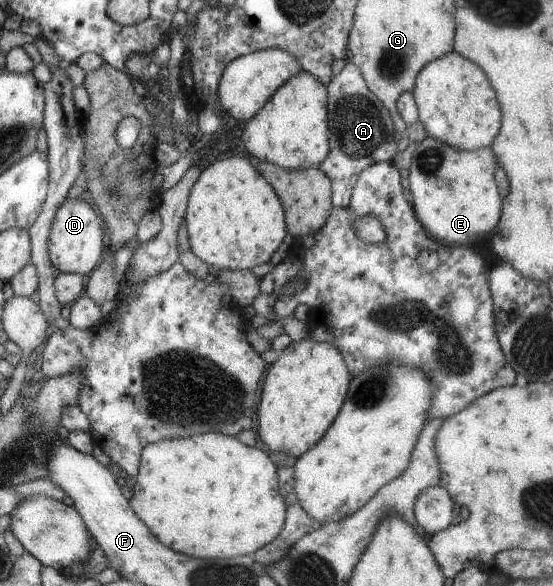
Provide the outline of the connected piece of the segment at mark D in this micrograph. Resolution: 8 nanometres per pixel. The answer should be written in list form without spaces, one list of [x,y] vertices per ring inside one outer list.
[[[76,196],[64,198],[55,209],[47,237],[47,252],[50,263],[58,273],[84,275],[92,271],[102,260],[102,223],[90,205]]]

